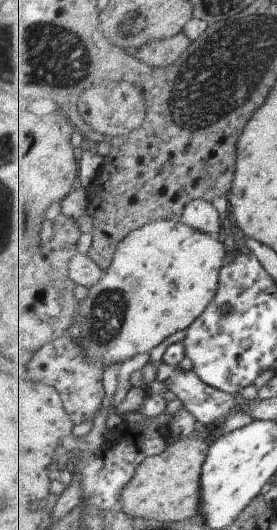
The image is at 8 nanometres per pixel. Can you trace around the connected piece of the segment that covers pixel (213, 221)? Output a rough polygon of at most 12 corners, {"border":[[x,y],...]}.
{"border":[[195,200],[181,221],[197,231],[216,236],[220,214],[211,202]]}

